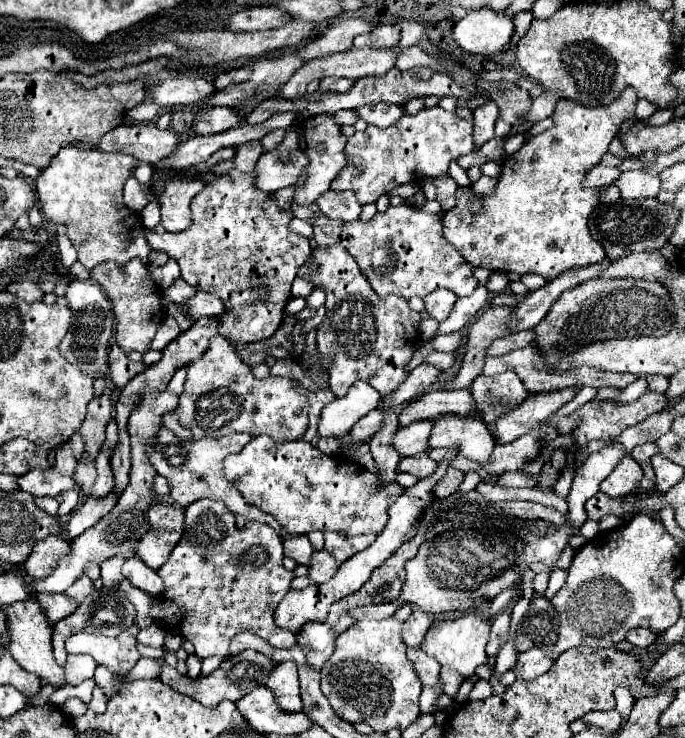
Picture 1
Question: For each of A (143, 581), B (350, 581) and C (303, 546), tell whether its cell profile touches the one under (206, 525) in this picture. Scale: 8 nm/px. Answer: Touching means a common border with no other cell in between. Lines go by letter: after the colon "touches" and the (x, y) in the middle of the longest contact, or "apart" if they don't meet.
A: touches (163, 584)
B: touches (275, 610)
C: touches (282, 544)

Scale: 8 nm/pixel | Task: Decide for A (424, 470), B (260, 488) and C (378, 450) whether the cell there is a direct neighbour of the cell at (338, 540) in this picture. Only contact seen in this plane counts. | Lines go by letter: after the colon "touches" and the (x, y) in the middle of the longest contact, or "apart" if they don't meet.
A: apart
B: touches (350, 534)
C: apart

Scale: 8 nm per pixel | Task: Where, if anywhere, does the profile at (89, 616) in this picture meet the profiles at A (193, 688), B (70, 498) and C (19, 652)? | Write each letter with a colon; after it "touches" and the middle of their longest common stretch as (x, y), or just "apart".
A: apart
B: apart
C: touches (52, 649)

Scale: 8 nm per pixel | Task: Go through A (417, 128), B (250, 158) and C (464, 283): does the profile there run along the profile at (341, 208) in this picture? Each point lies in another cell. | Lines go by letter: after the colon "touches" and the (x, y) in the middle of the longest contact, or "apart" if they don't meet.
A: touches (348, 190)
B: apart
C: touches (338, 219)

